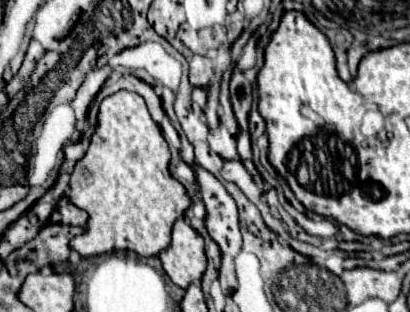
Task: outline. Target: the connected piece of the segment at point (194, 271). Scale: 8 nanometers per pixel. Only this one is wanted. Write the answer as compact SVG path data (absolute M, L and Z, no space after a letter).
M178 219L174 223L172 245L158 257L166 275L182 289L186 289L190 283L200 283L208 263L202 235L192 229L186 219Z

